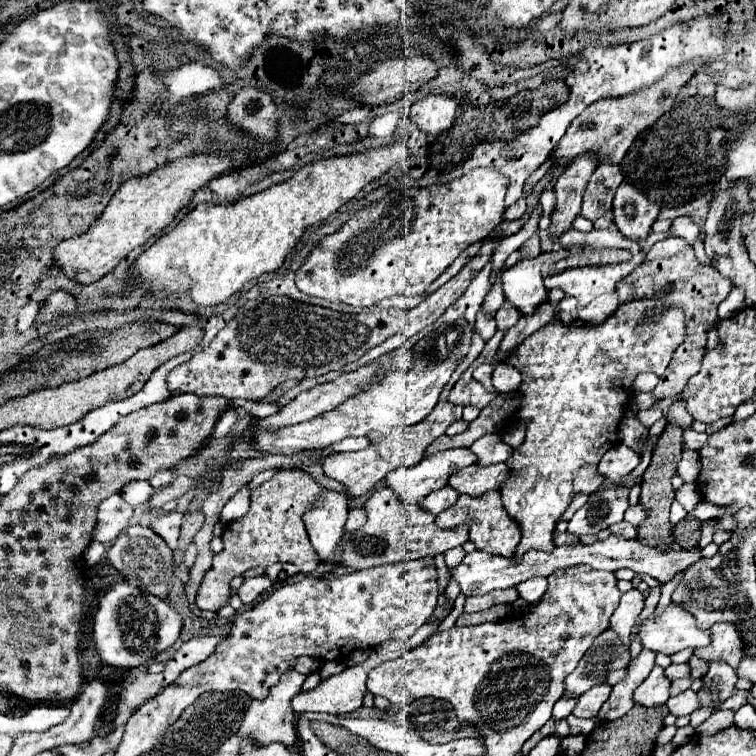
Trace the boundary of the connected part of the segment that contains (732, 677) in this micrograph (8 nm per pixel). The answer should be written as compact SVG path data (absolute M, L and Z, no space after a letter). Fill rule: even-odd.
M712 660L708 674L702 678L704 686L698 692L698 698L702 706L712 706L718 708L726 698L730 698L736 690L738 676L732 666L728 666L724 660Z

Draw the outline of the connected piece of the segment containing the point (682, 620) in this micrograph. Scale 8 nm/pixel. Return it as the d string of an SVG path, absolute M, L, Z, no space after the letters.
M670 604L660 616L652 614L640 628L642 646L664 654L708 646L712 642L710 634L710 630L700 630L696 620L676 604Z

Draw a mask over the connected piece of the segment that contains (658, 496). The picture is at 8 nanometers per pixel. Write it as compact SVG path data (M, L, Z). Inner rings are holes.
M668 424L660 434L658 442L654 444L654 456L648 470L642 476L642 494L640 494L640 504L648 510L648 518L638 528L638 540L644 540L646 544L658 548L670 548L672 540L672 524L668 522L668 510L674 500L674 488L670 484L670 478L676 472L680 456L682 456L682 430L678 424Z

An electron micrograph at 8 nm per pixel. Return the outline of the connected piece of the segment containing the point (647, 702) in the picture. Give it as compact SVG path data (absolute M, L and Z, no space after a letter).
M654 666L654 670L650 672L648 680L644 680L636 692L634 692L634 702L652 708L652 706L660 706L666 704L670 698L670 680L664 676L664 668Z

